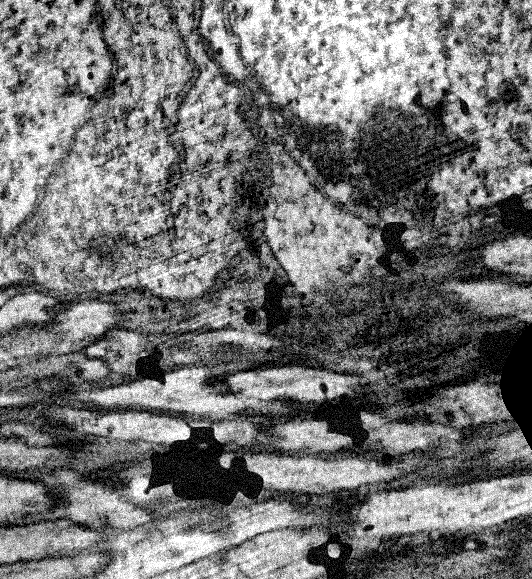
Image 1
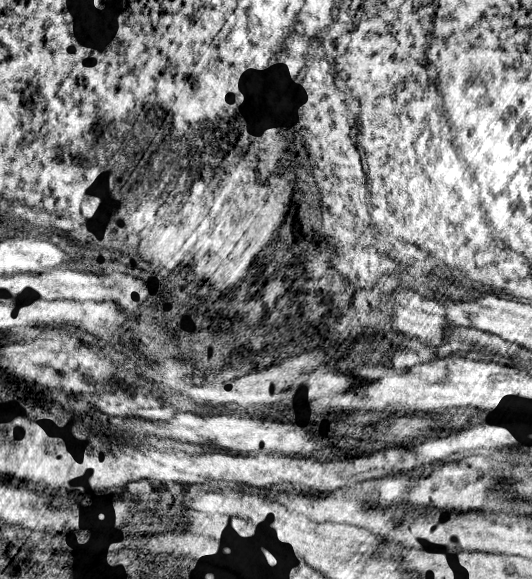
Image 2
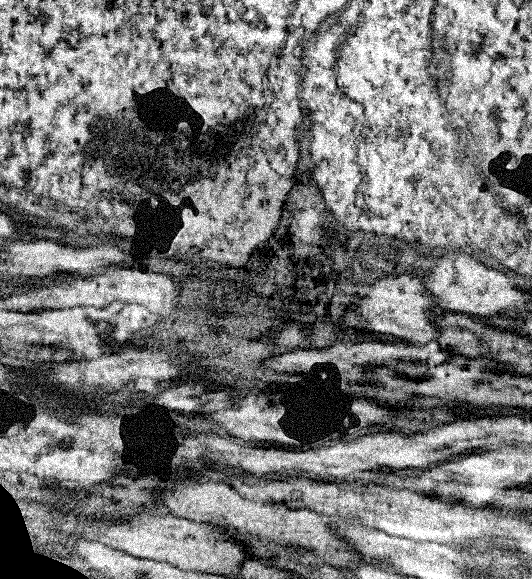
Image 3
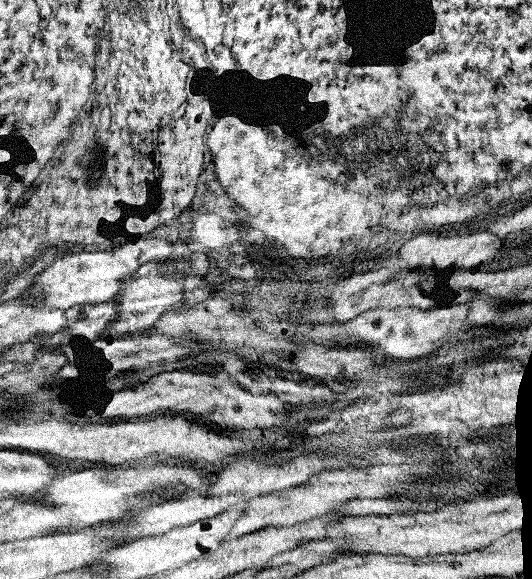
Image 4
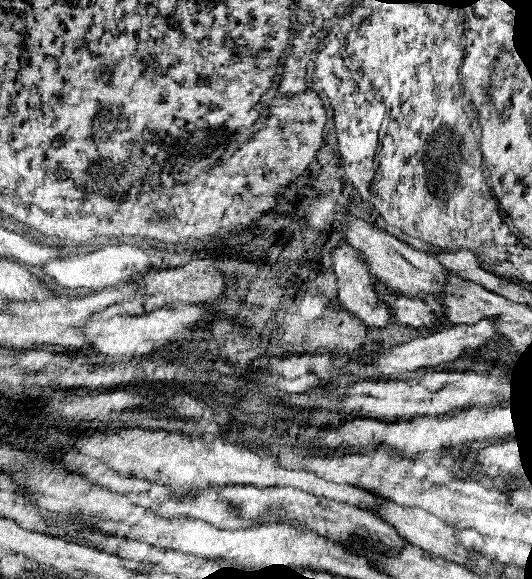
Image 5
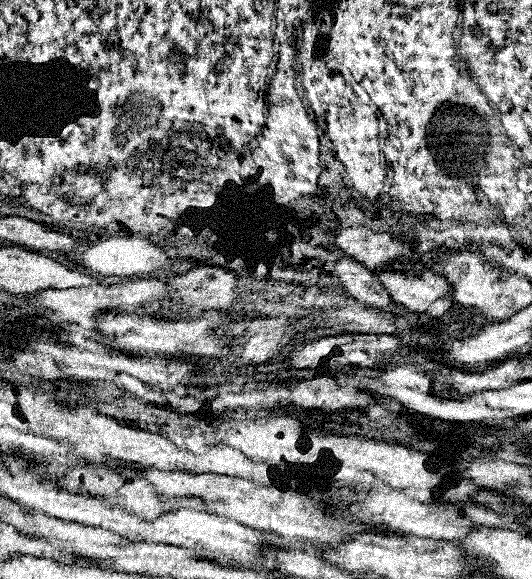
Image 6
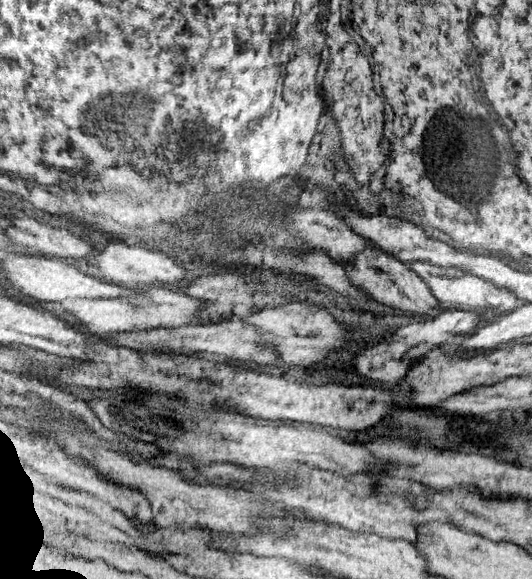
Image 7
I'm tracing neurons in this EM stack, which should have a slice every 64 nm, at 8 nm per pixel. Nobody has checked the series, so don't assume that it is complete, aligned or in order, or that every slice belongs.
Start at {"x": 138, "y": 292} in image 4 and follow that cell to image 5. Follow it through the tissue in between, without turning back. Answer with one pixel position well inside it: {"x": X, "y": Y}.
{"x": 357, "y": 287}

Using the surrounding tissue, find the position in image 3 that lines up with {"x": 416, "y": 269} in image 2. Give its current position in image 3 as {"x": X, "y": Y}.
{"x": 418, "y": 264}

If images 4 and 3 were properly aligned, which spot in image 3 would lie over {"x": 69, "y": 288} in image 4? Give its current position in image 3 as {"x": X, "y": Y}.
{"x": 459, "y": 286}

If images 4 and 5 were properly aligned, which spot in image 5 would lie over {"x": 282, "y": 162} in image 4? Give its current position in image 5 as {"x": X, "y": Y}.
{"x": 249, "y": 149}

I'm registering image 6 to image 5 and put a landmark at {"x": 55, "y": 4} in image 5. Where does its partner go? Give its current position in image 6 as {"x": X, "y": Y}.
{"x": 90, "y": 4}

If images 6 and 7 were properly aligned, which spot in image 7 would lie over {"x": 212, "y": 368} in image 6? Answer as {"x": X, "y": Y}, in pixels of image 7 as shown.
{"x": 220, "y": 370}

